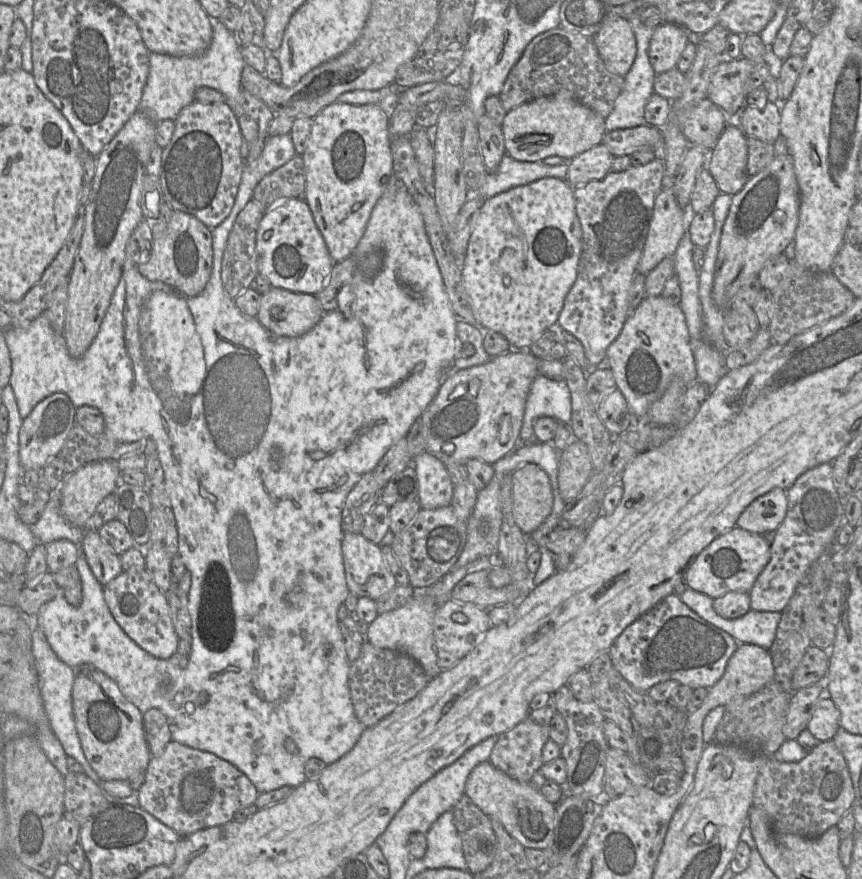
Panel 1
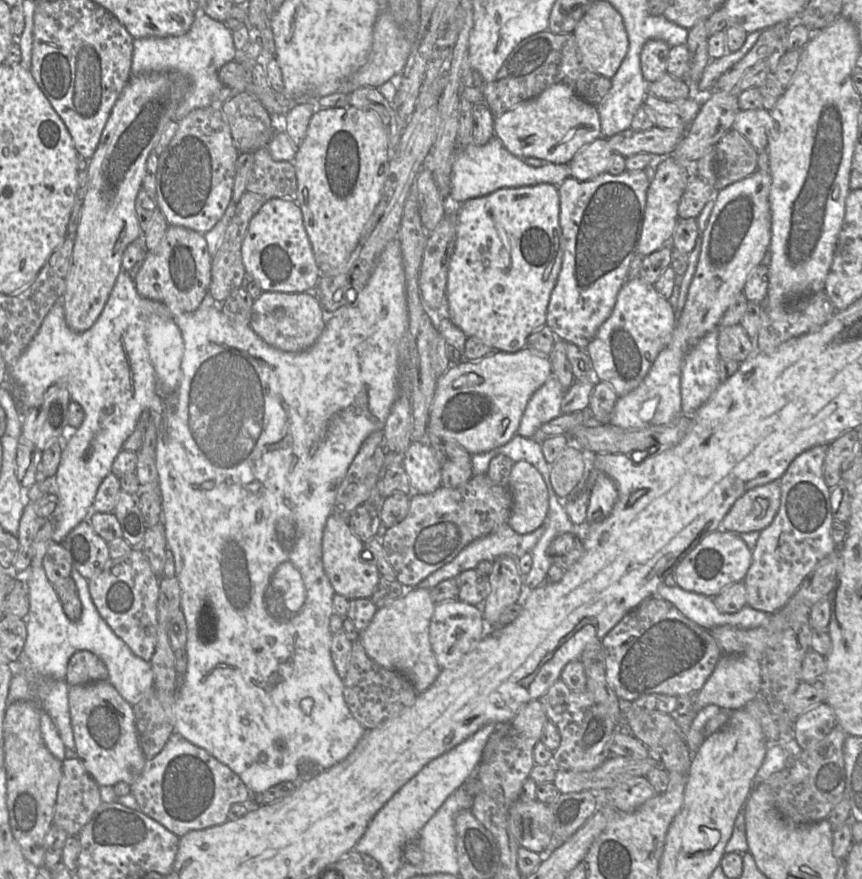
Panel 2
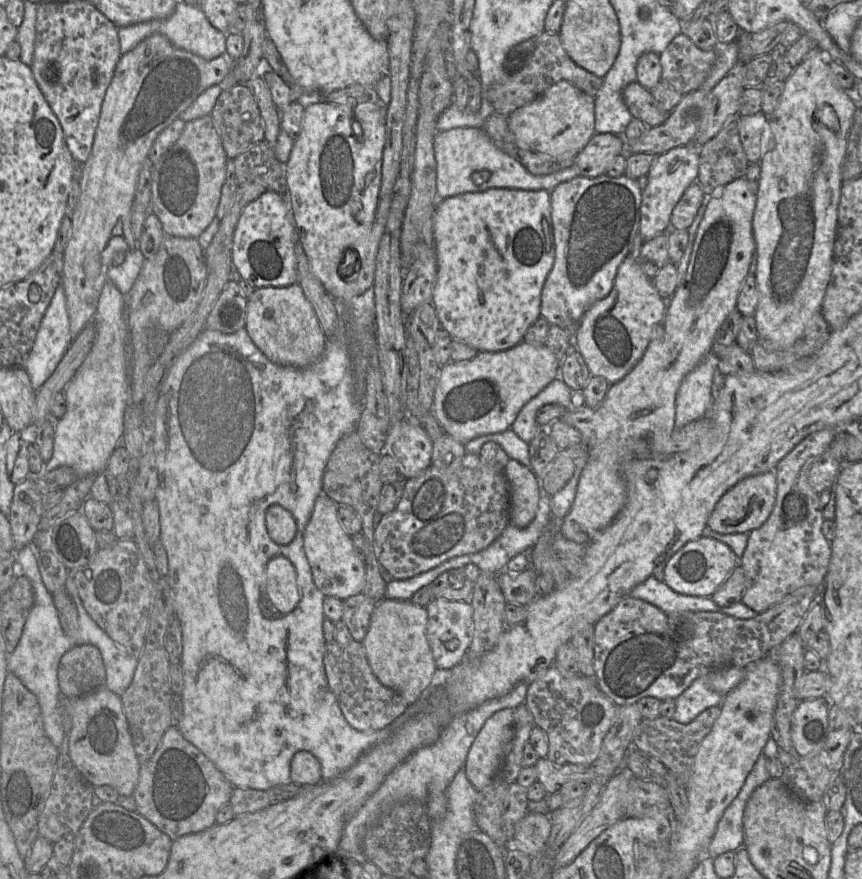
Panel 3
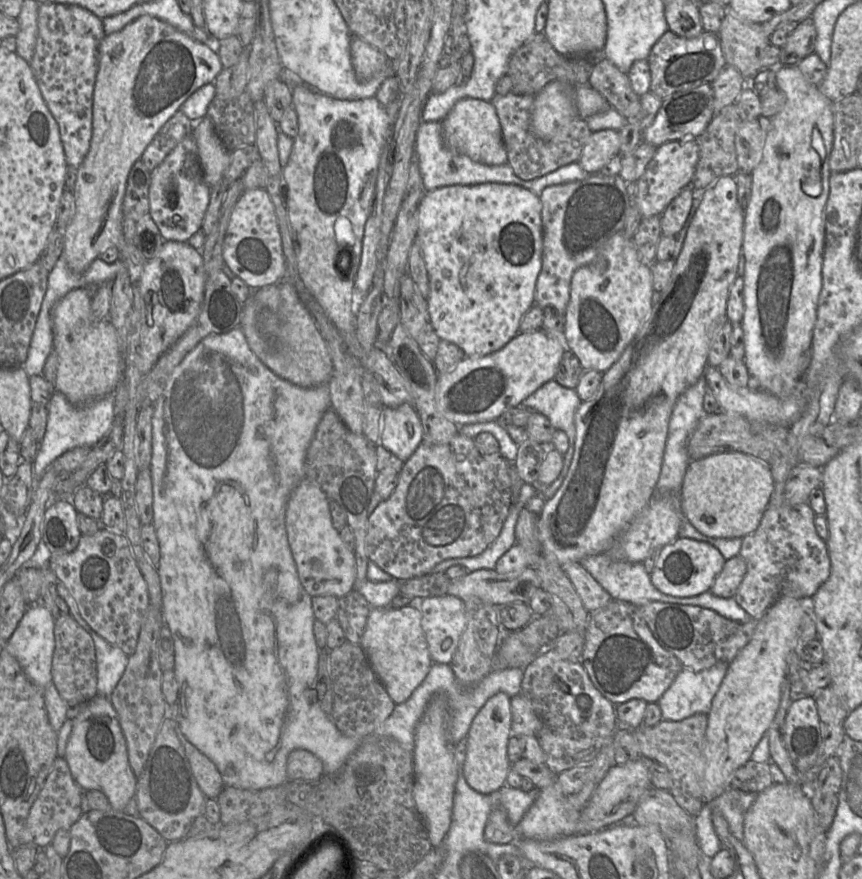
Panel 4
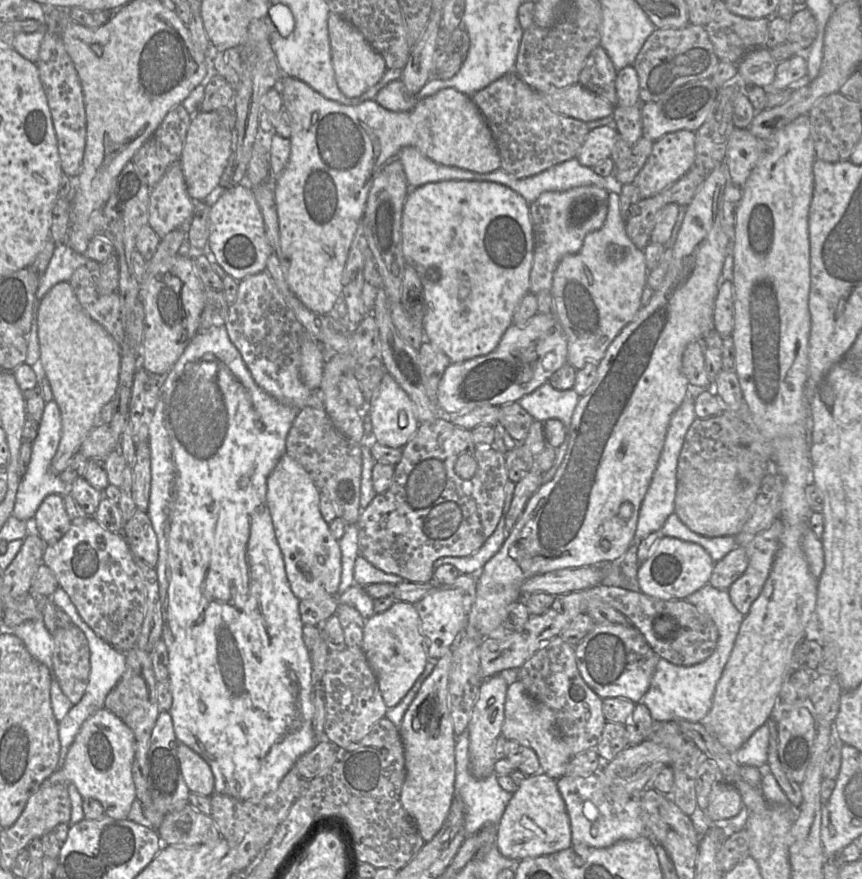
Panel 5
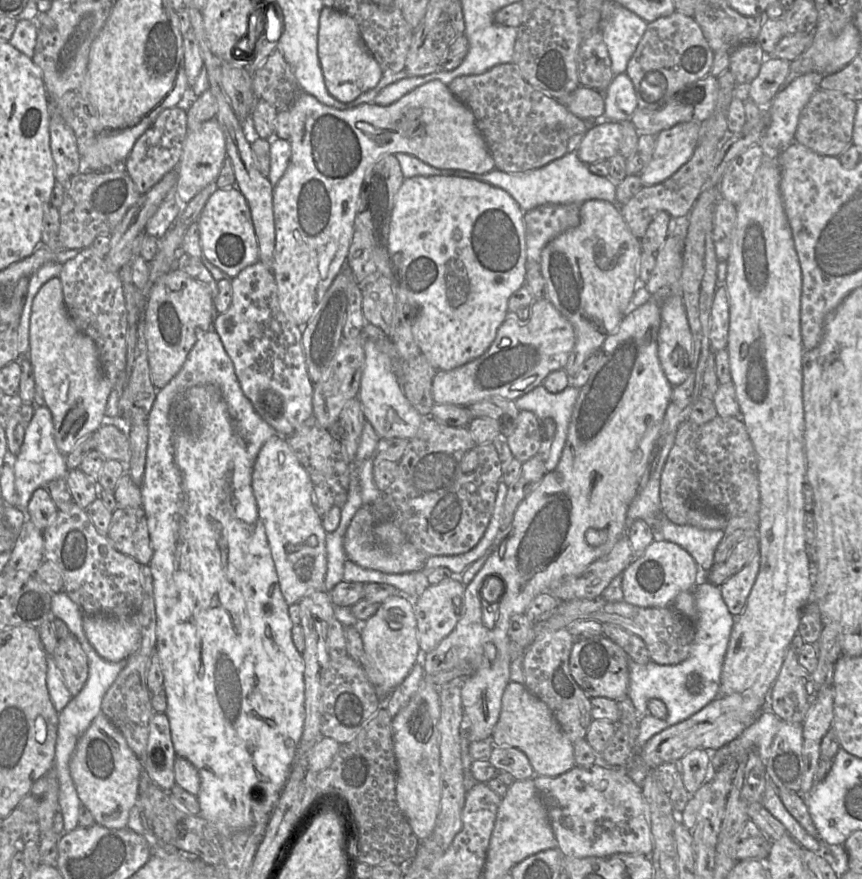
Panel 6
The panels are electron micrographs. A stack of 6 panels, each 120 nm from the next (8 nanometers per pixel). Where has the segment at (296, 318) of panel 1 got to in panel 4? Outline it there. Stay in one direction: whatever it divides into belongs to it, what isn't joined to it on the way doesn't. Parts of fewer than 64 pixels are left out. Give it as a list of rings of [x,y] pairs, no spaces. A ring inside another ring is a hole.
[[[289,280],[252,289],[240,327],[255,355],[277,376],[303,388],[329,384],[333,364],[317,324]]]

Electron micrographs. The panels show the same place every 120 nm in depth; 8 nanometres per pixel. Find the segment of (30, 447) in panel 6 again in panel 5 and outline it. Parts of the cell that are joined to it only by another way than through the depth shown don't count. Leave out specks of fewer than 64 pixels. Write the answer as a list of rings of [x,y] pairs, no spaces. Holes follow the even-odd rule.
[[[50,401],[45,404],[41,421],[38,423],[37,436],[31,443],[31,458],[28,468],[21,478],[12,516],[22,521],[32,521],[38,507],[44,498],[50,494],[58,494],[62,497],[69,493],[68,484],[64,483],[60,475],[51,471],[51,462],[55,456],[62,433],[61,413],[58,404]]]

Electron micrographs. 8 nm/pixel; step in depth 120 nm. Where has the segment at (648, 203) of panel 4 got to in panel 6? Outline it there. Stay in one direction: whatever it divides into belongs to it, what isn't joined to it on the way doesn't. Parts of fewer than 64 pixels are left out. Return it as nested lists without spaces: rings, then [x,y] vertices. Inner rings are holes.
[[[682,122],[656,135],[656,145],[648,165],[640,173],[642,186],[652,186],[665,181],[692,157],[700,138],[701,124]]]

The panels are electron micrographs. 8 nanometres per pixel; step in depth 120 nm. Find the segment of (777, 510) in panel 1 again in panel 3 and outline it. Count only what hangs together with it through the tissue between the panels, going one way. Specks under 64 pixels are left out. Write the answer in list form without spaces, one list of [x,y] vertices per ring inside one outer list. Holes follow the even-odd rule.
[[[775,470],[746,477],[721,497],[708,518],[707,527],[720,534],[748,534],[767,521],[775,505],[776,493]]]

